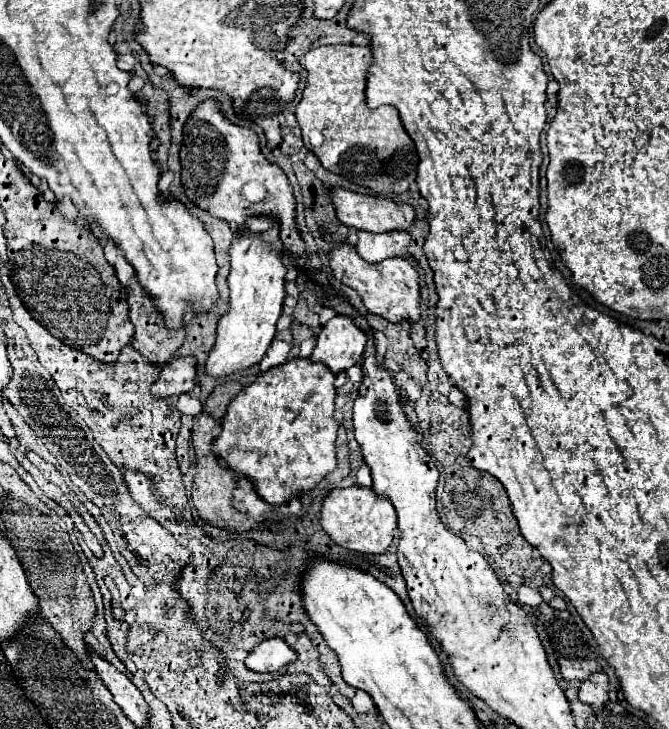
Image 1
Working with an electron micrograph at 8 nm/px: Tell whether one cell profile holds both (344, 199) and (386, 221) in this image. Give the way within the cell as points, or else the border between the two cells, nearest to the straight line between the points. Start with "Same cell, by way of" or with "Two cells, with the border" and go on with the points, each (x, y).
Same cell, by way of (371, 202)

